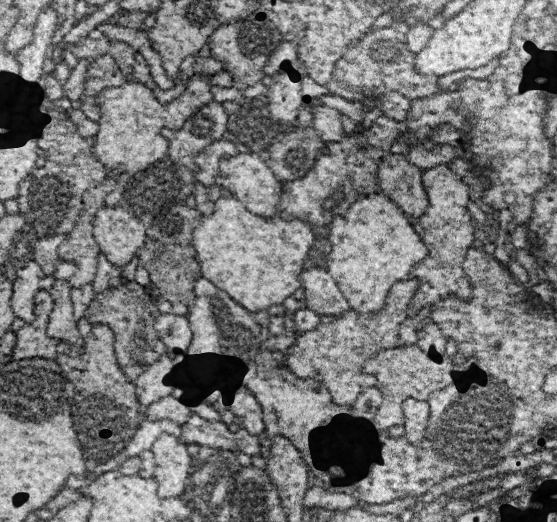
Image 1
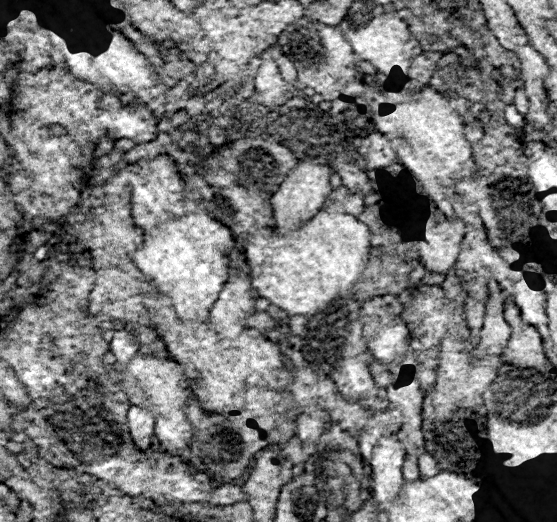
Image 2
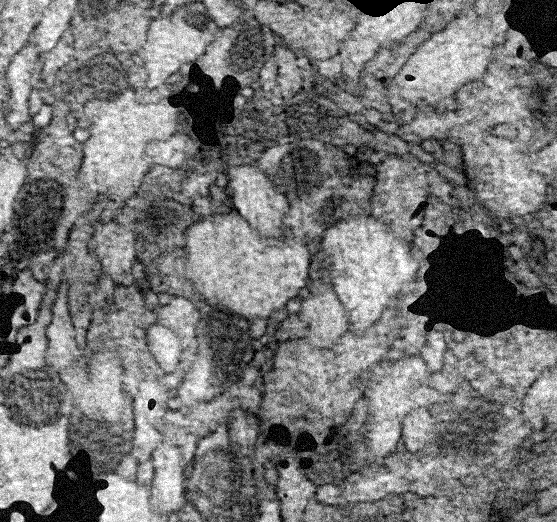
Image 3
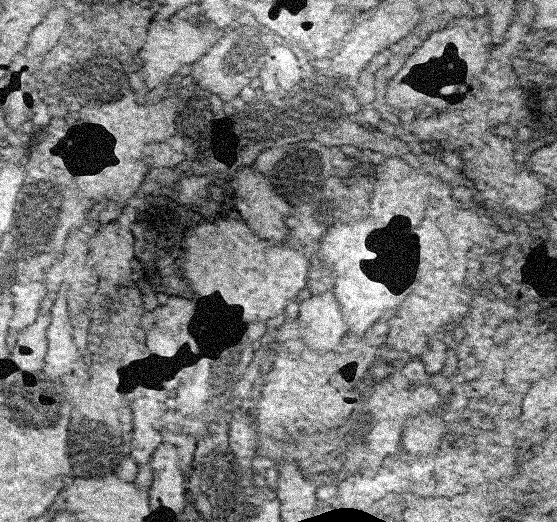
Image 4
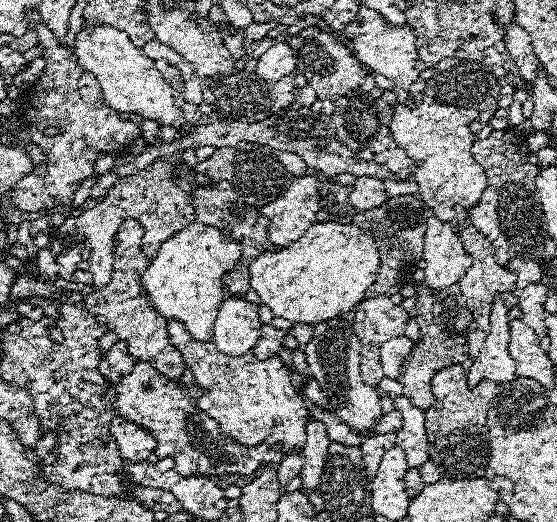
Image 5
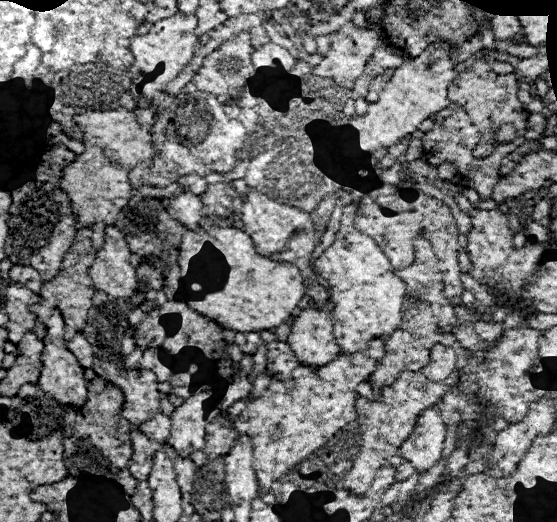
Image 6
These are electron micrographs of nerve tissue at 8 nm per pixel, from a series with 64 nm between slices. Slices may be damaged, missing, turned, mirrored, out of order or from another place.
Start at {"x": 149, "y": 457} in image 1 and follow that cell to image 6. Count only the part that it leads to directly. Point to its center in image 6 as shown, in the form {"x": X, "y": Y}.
{"x": 142, "y": 500}

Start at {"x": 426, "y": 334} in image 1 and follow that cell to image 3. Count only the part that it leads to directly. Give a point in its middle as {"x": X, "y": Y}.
{"x": 433, "y": 352}

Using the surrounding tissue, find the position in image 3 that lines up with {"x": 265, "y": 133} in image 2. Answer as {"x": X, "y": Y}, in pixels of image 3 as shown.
{"x": 291, "y": 133}

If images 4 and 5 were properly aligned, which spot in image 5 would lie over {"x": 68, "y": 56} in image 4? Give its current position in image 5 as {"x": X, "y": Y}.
{"x": 488, "y": 56}

